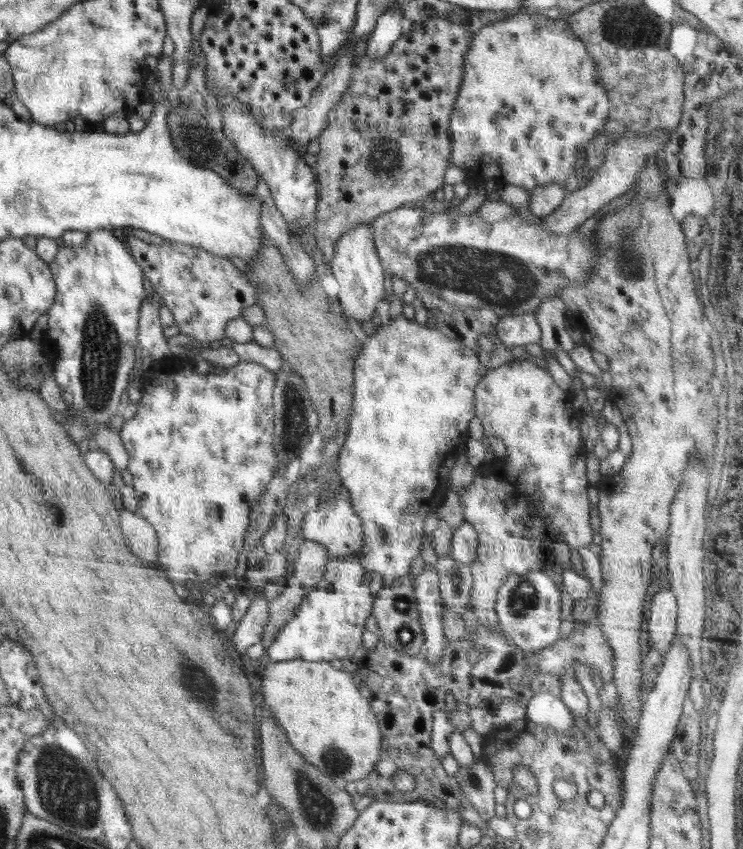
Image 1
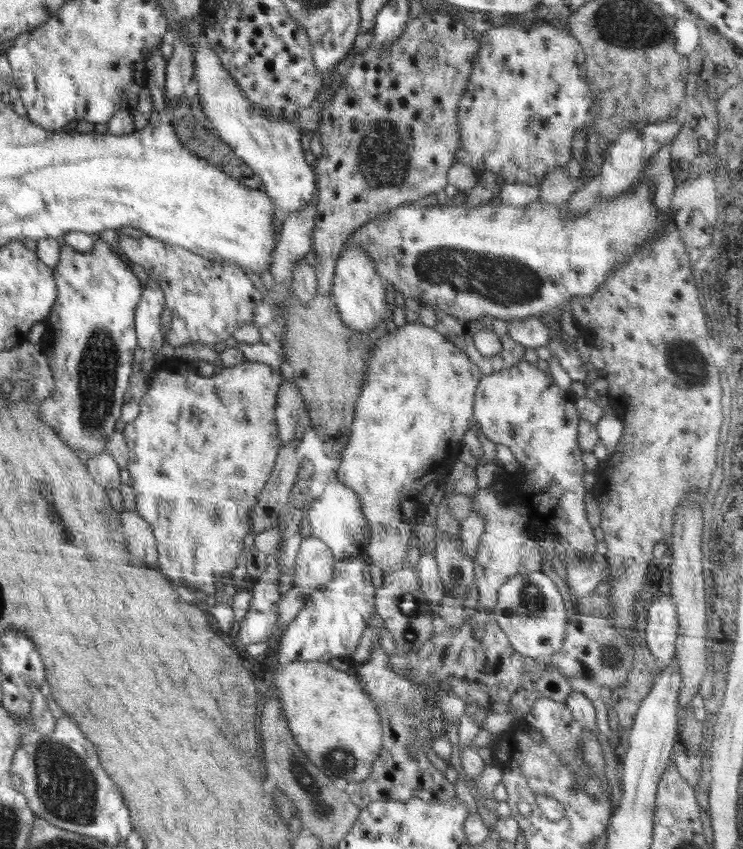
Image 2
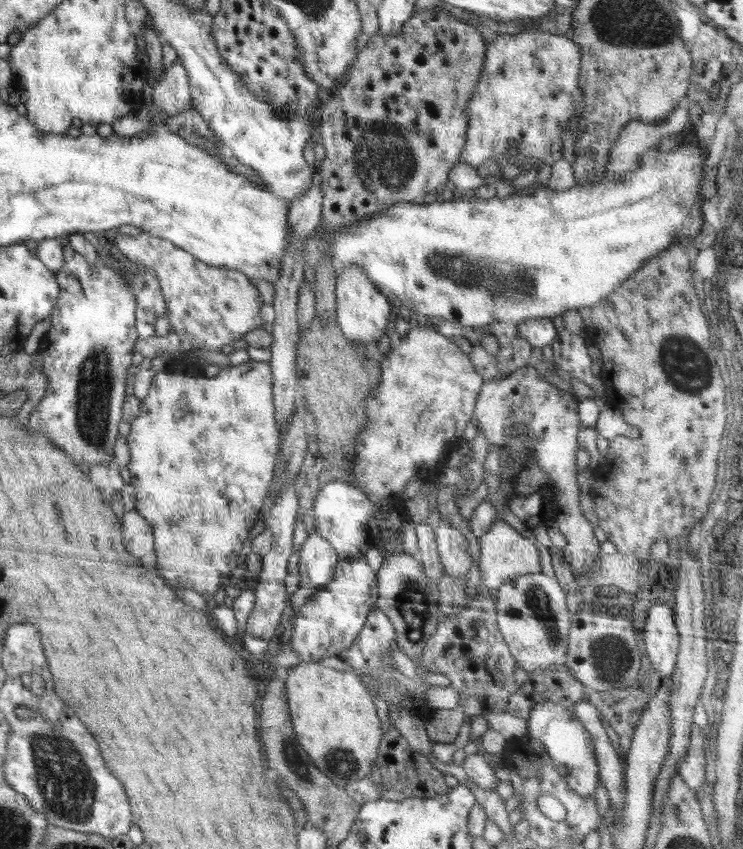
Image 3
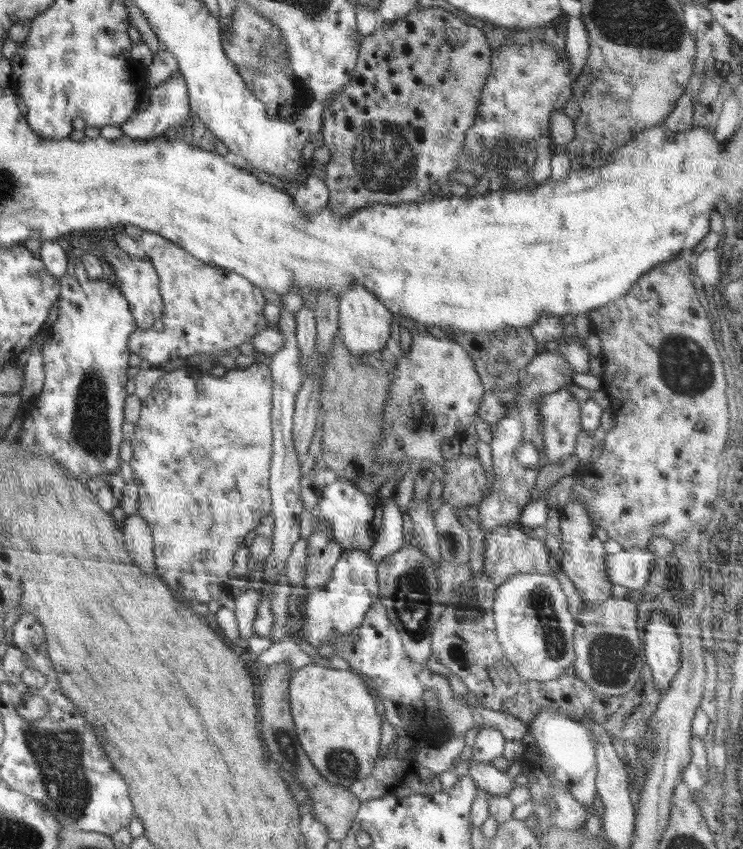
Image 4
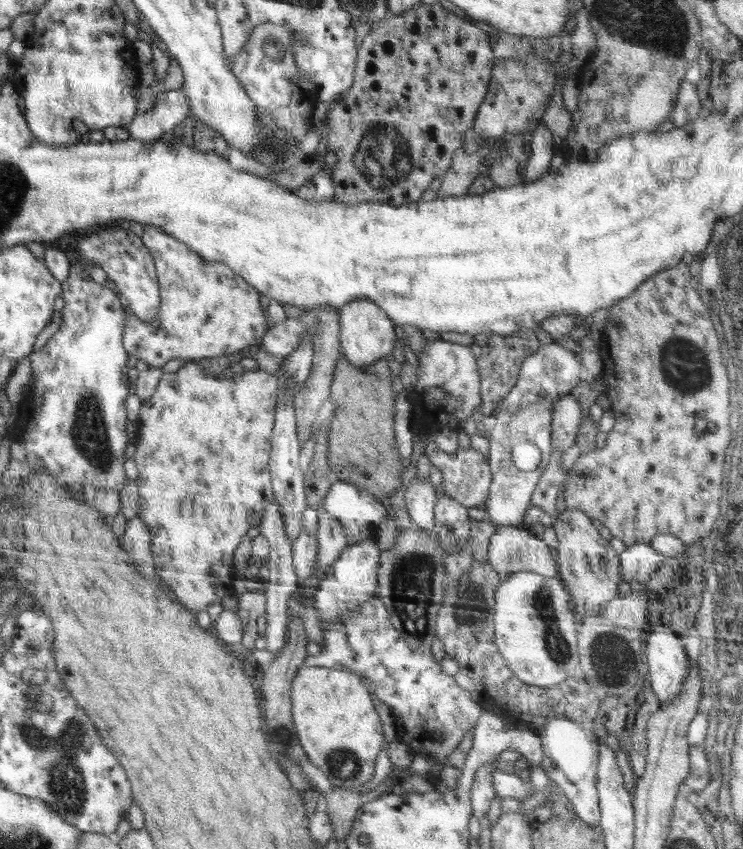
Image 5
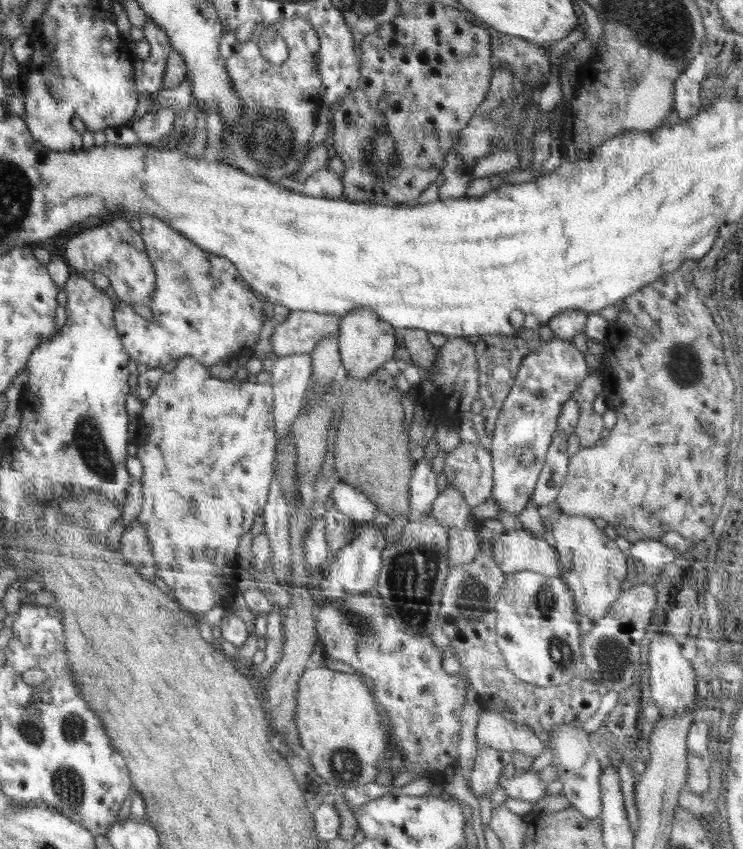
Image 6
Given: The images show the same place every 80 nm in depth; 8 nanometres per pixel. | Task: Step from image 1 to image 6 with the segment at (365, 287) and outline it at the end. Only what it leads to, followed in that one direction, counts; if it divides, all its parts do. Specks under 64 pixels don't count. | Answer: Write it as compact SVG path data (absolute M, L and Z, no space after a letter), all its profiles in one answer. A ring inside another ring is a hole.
M354 309L342 315L339 334L336 337L341 356L342 373L356 380L370 378L370 374L382 367L384 362L393 358L397 347L395 327L378 318L378 315L374 314L371 309Z

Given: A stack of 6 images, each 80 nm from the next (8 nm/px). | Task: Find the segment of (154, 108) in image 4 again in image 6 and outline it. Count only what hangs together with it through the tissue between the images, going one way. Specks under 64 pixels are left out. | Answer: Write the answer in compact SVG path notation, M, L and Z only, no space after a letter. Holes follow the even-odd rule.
M158 110L156 114L150 113L140 117L133 123L131 130L136 133L140 143L154 143L162 136L173 133L174 125L173 110Z

